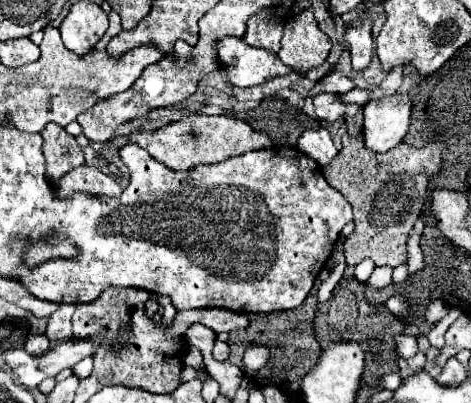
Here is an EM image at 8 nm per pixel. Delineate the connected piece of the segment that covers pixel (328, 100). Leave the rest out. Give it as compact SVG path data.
M317 94L313 100L315 100L317 118L325 120L325 122L335 122L339 118L355 116L357 110L361 108L357 104L341 104L341 102L337 102L335 94Z

